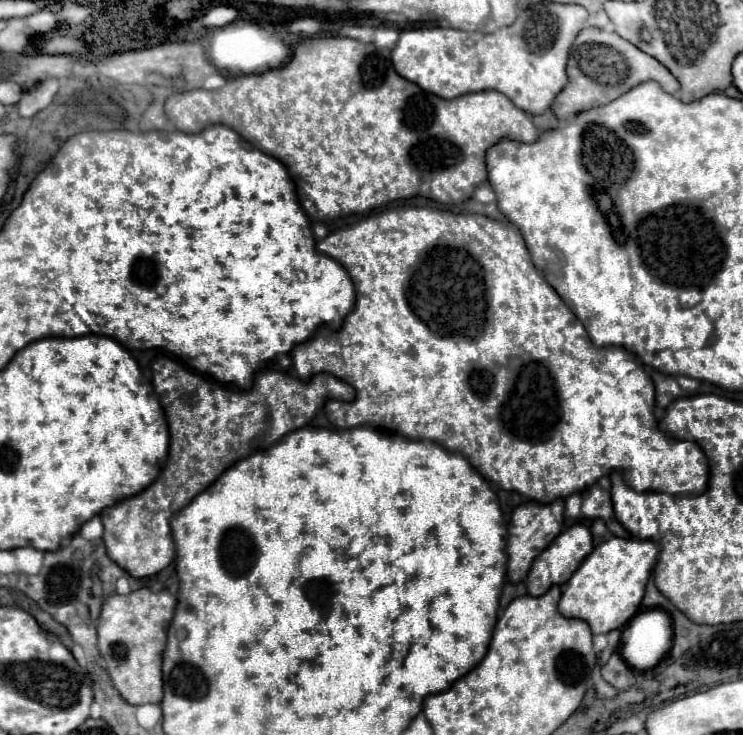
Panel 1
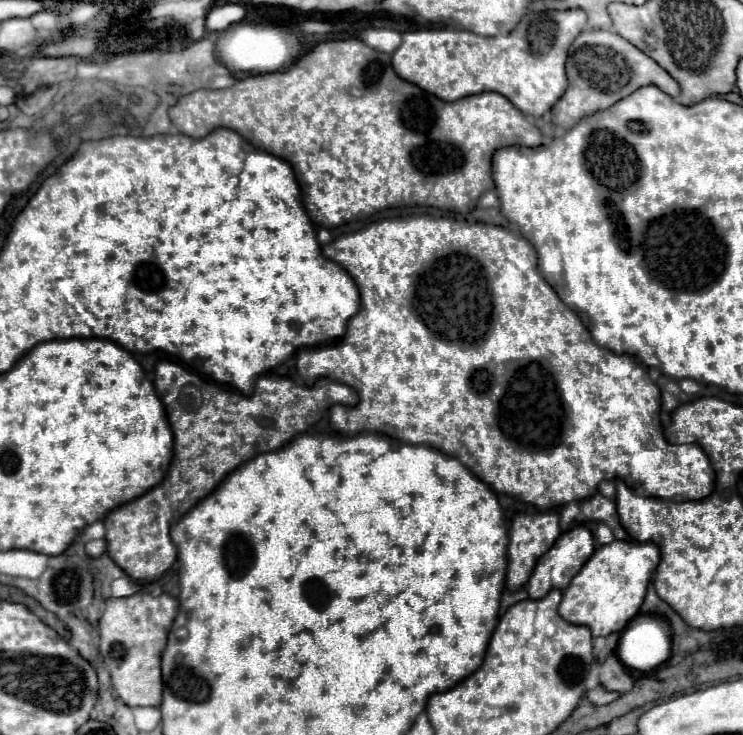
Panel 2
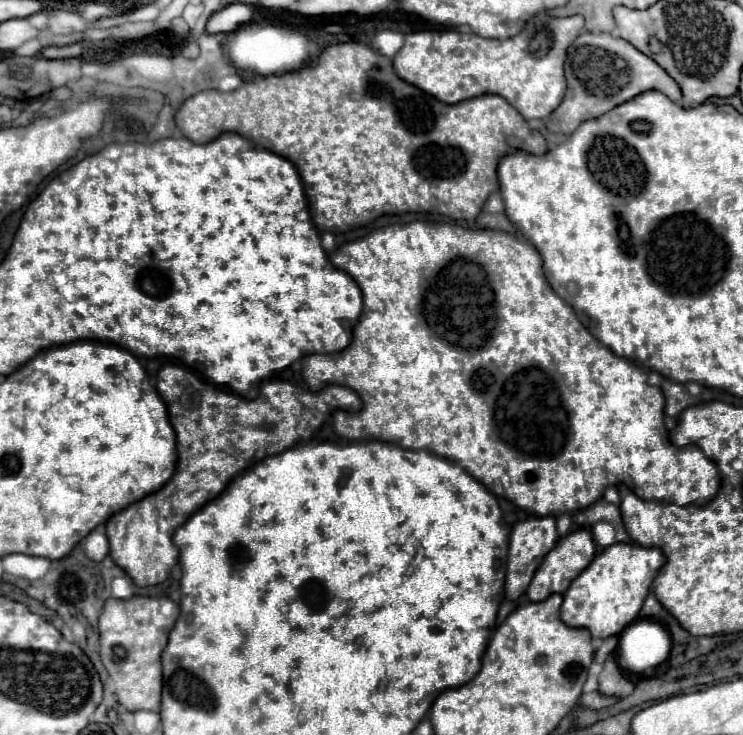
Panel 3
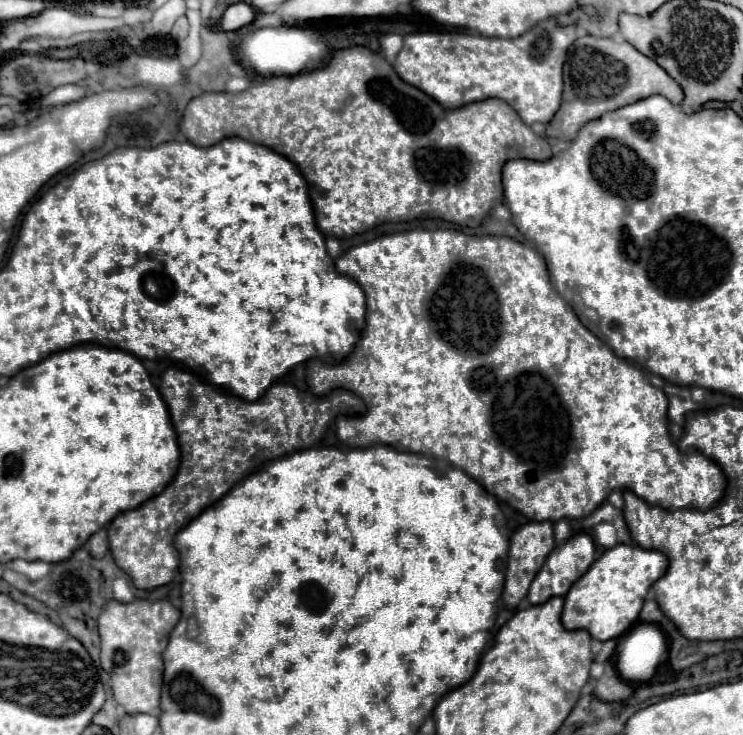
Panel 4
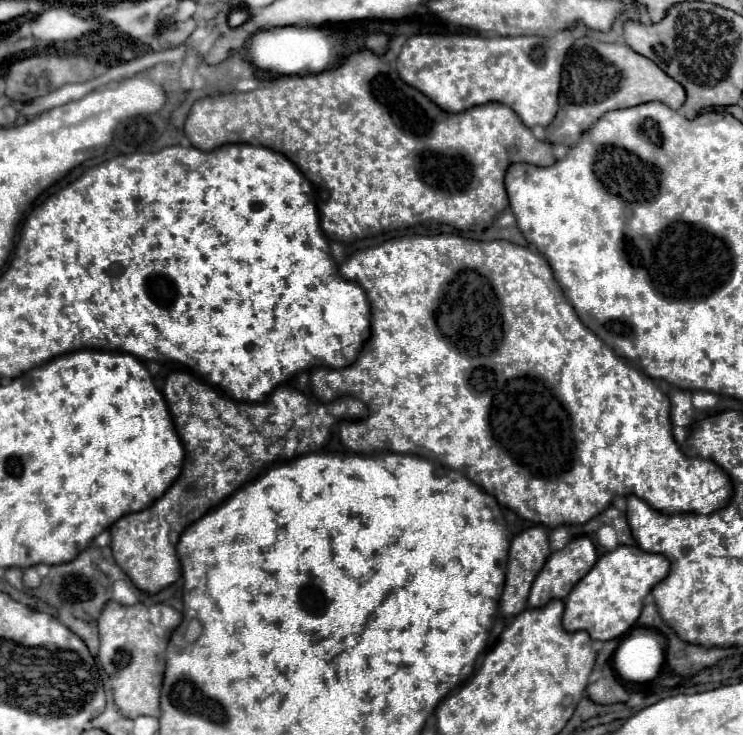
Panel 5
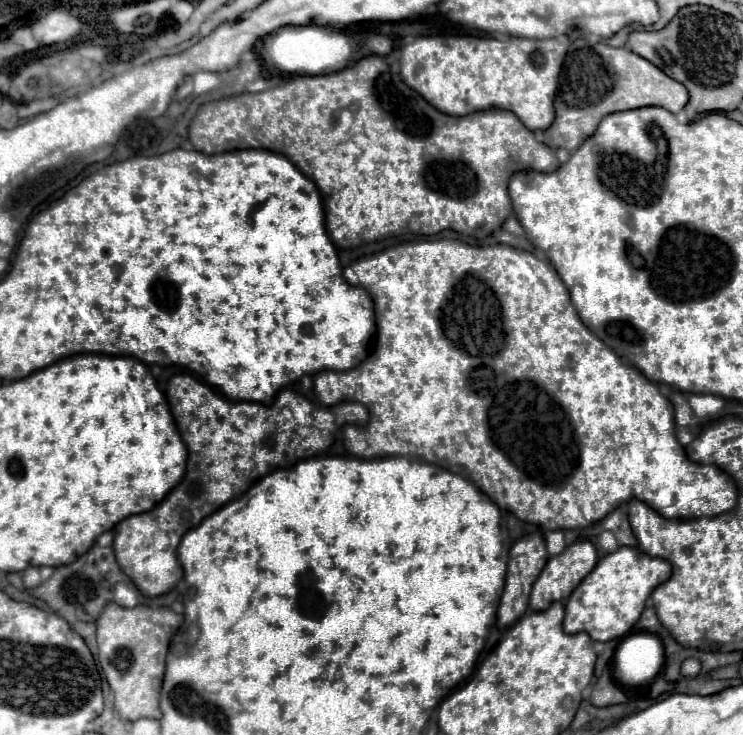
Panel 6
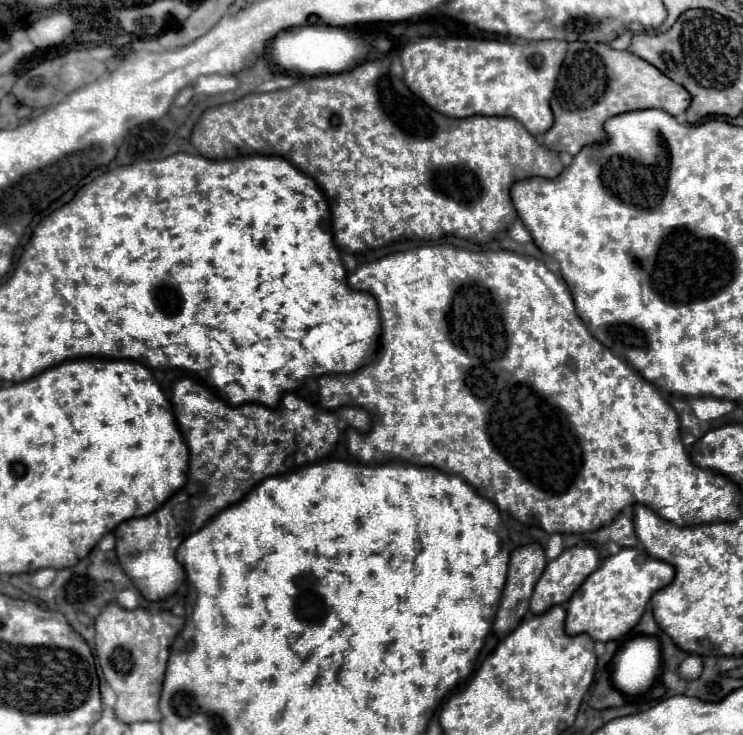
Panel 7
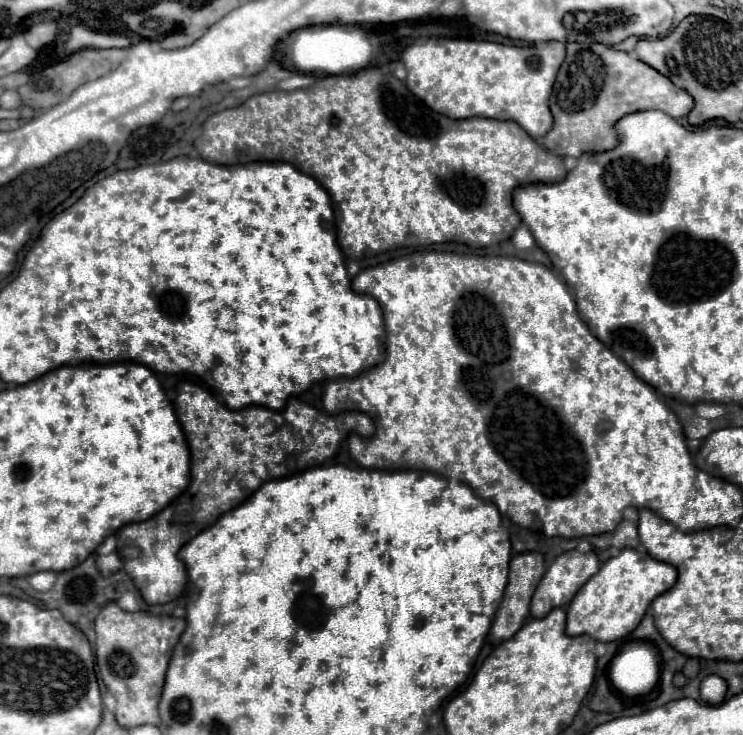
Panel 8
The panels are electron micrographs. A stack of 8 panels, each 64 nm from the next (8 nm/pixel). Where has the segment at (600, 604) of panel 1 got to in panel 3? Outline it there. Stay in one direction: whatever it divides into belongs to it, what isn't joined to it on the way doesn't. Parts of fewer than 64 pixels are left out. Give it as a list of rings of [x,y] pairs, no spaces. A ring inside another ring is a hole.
[[[624,542],[604,548],[564,592],[560,618],[572,628],[588,628],[592,638],[620,634],[628,624],[632,624],[632,620],[638,618],[660,564],[664,564],[664,554],[660,548],[644,548],[640,544]]]

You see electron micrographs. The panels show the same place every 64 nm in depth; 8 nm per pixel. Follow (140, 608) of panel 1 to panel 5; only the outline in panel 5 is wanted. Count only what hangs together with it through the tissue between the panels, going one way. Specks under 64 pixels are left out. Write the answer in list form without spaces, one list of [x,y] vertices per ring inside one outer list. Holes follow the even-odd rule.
[[[108,602],[98,618],[100,632],[100,664],[108,672],[114,692],[114,702],[126,718],[160,716],[160,688],[164,678],[164,652],[172,630],[180,624],[182,614],[168,604],[122,606]]]

